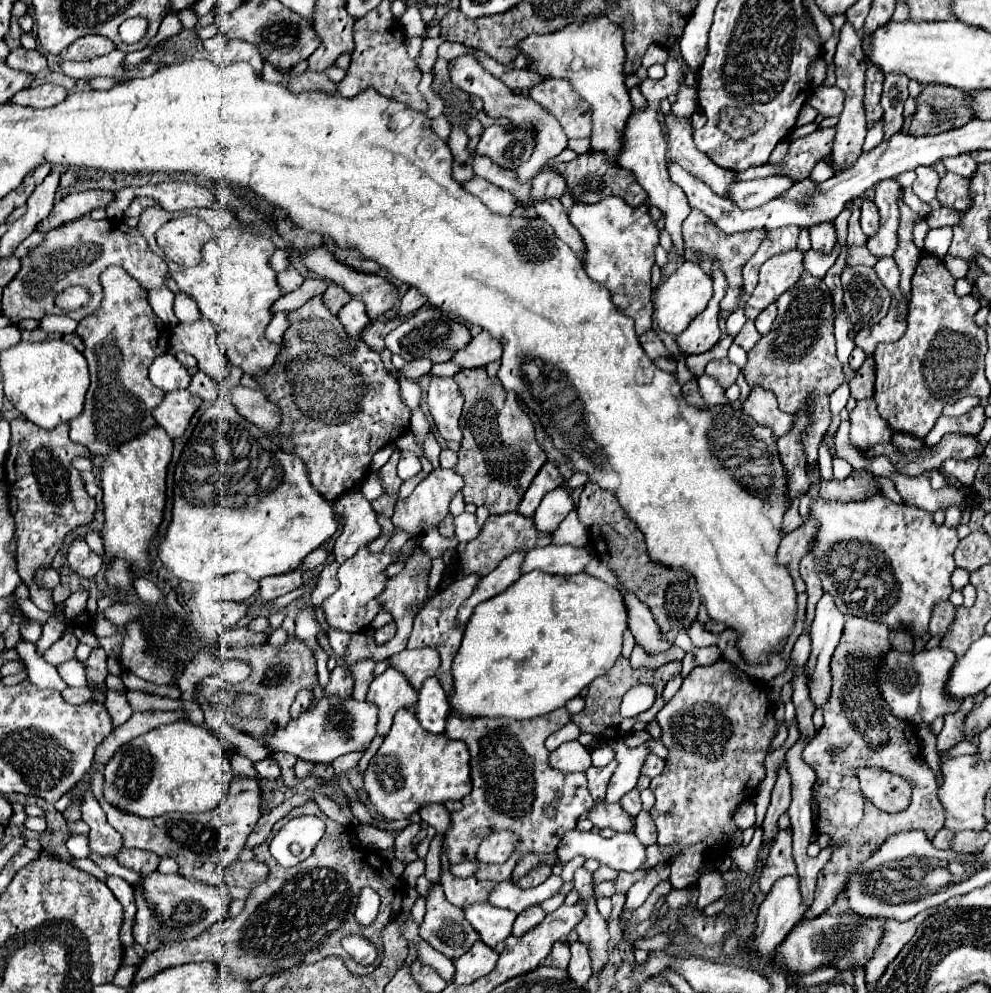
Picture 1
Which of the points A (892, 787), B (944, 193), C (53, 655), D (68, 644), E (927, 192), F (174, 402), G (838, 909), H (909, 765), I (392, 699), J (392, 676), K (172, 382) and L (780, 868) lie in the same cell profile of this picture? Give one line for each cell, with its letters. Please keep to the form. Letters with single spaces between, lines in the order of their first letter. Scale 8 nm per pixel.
A
B
C D
E
F
G
H
I J
K
L

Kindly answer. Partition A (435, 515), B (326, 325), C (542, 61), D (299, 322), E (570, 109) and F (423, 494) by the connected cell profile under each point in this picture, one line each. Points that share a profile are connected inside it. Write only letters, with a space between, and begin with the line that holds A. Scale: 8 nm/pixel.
A F
B D
C
E

